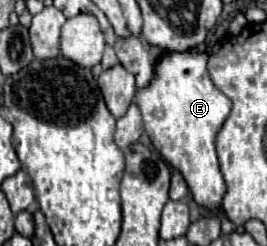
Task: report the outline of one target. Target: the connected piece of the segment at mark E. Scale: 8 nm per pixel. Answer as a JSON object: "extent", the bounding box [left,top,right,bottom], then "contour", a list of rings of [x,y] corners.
{"extent":[135,51,231,209],"contour":[[[185,51],[185,53],[165,53],[155,65],[153,81],[145,89],[139,89],[135,95],[135,103],[141,109],[145,131],[153,143],[153,147],[185,177],[193,199],[199,205],[217,209],[221,207],[221,199],[225,195],[225,183],[219,171],[217,153],[215,153],[215,135],[221,129],[223,121],[231,113],[231,101],[213,85],[207,71],[207,53],[201,51]]]}

